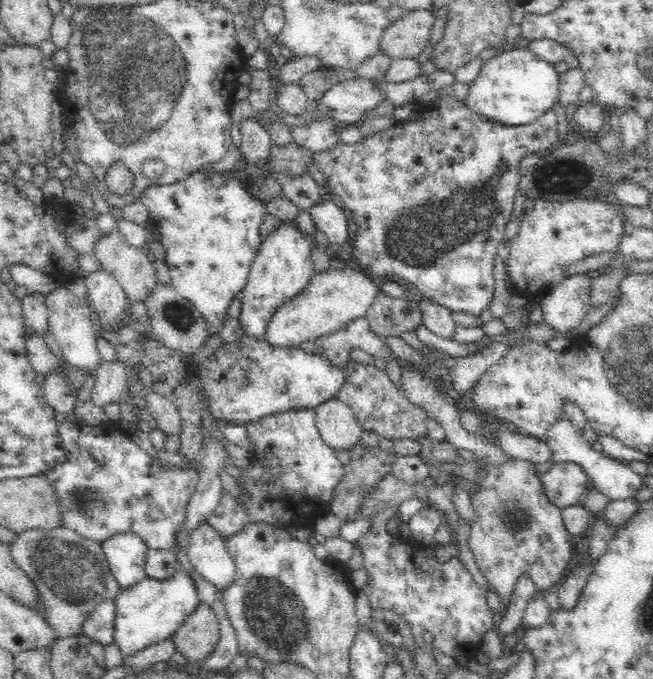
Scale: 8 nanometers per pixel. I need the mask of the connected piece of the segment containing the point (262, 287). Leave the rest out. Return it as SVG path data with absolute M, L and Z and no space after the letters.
M295 223L280 224L264 239L261 250L250 266L246 287L241 291L244 297L239 321L244 334L262 338L278 308L302 293L310 283L315 271L312 262L313 244L307 239Z

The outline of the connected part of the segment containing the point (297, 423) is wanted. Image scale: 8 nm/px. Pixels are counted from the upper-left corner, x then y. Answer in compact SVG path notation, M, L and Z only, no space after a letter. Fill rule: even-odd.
M298 409L250 421L247 430L248 466L240 468L240 494L230 496L222 488L218 504L207 524L225 540L247 525L268 525L292 531L313 526L316 512L328 510L334 490L342 480L343 465L321 440L315 425L315 409Z

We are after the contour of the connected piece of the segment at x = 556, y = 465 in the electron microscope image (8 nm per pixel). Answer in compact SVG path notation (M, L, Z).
M551 462L543 468L546 495L560 508L582 501L588 491L588 481L588 473L575 462Z

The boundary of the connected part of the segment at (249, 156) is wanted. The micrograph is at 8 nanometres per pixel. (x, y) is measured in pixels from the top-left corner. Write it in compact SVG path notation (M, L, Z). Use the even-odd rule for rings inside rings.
M258 117L242 118L237 132L241 136L241 156L249 163L266 168L270 164L272 141L269 132L258 123Z

